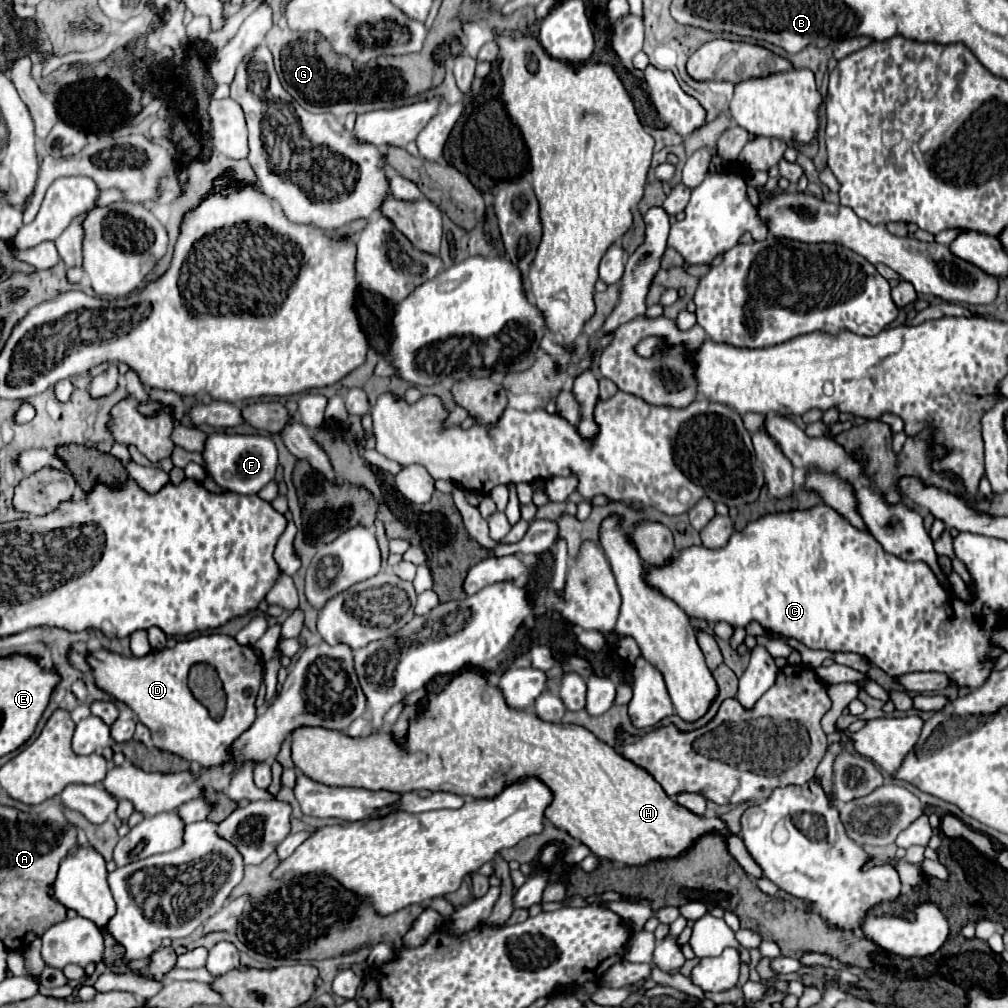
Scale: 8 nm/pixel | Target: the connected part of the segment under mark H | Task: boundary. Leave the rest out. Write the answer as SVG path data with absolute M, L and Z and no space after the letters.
M462 672L456 676L444 692L436 694L428 702L424 712L410 718L406 746L402 750L398 742L394 742L392 732L374 732L366 738L350 738L340 730L302 726L302 730L294 730L292 734L292 760L302 774L326 786L362 786L368 790L394 790L402 794L410 790L442 790L470 798L494 798L506 786L532 776L546 782L554 794L554 802L546 808L546 820L584 842L600 858L618 860L628 866L644 864L654 858L674 858L686 852L696 838L716 830L726 836L730 854L738 860L746 874L754 878L762 876L760 866L752 860L744 842L738 836L728 836L728 830L718 816L696 816L678 806L662 790L662 786L646 774L646 770L622 758L590 730L576 724L544 722L534 712L512 710L504 702L498 688L488 686L486 678L476 672Z

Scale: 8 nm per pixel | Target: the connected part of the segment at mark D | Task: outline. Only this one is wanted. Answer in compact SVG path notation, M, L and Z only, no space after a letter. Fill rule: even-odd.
M200 634L192 640L180 640L174 648L152 650L142 658L126 658L108 650L96 650L88 656L94 670L96 686L128 704L138 720L152 732L152 742L160 750L168 750L188 762L198 762L202 768L222 766L230 762L230 746L240 738L256 718L256 696L262 684L264 668L252 646L238 644L232 636ZM196 662L212 664L226 692L226 718L230 726L218 726L188 690L188 670Z

